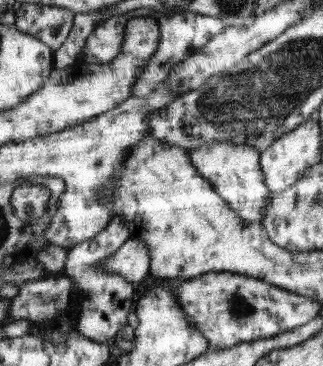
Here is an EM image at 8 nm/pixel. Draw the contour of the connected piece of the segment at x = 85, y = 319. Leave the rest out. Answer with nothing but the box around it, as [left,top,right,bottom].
[63,215,134,348]

